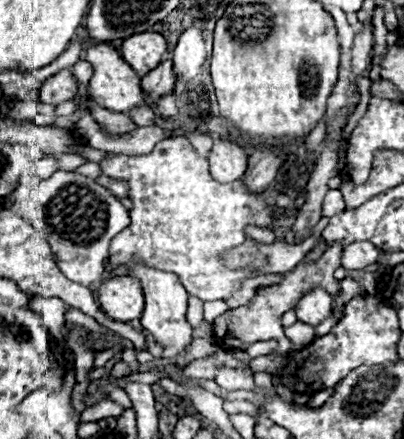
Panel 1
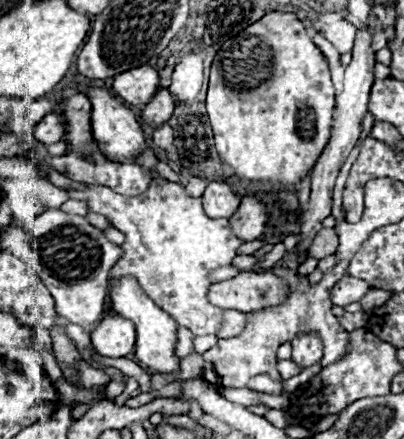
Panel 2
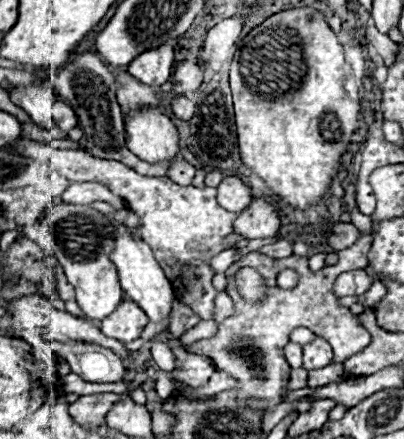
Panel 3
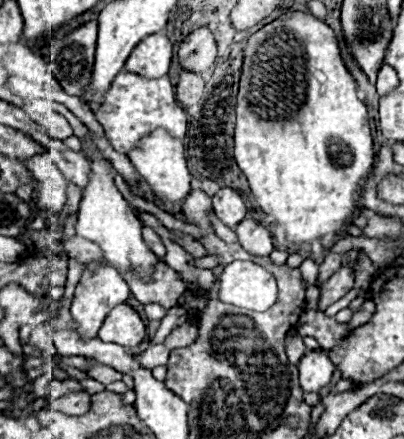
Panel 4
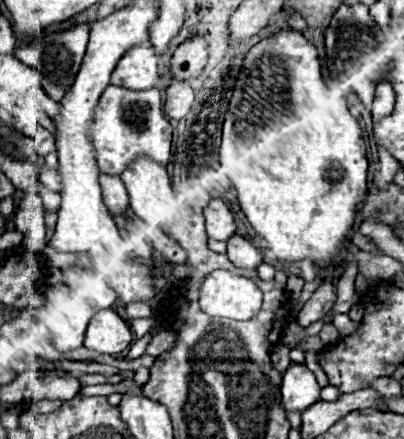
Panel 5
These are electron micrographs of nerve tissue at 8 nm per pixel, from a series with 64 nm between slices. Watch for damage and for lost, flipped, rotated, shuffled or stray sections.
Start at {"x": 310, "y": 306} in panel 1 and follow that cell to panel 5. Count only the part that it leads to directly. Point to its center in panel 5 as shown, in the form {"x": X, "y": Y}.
{"x": 300, "y": 391}

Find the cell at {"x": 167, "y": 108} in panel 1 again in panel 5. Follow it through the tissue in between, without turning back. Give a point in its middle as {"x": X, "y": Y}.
{"x": 180, "y": 99}

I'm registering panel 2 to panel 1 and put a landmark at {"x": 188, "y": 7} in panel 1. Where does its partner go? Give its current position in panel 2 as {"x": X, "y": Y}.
{"x": 183, "y": 42}

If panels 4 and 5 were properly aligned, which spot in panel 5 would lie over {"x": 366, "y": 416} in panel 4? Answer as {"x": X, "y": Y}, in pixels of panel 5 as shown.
{"x": 349, "y": 429}

